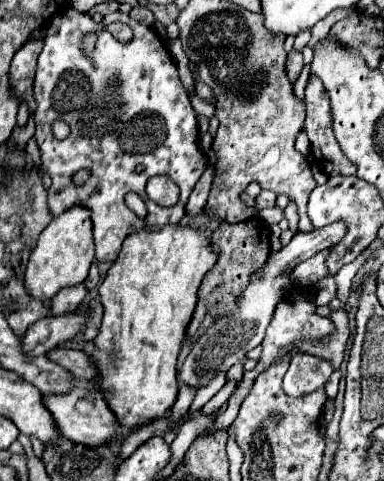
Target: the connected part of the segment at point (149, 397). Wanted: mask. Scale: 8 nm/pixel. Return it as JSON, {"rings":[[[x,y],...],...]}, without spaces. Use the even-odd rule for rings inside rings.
{"rings":[[[157,226],[157,228],[143,228],[139,232],[133,232],[125,238],[123,248],[117,256],[117,260],[111,264],[101,288],[101,304],[105,308],[103,324],[93,340],[95,348],[91,352],[91,358],[99,372],[99,388],[105,392],[105,398],[115,412],[117,420],[123,426],[137,426],[141,422],[151,422],[153,418],[163,416],[175,402],[179,384],[177,384],[177,356],[181,350],[183,334],[187,328],[187,322],[191,320],[191,314],[197,304],[197,290],[201,286],[203,276],[207,270],[211,270],[217,262],[217,252],[211,250],[213,244],[207,238],[205,230],[195,226]]]}

